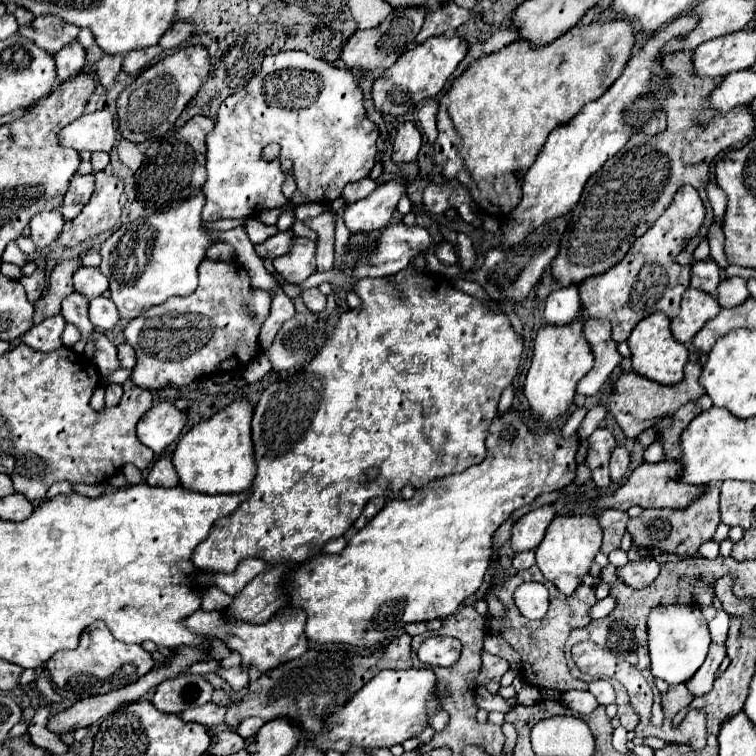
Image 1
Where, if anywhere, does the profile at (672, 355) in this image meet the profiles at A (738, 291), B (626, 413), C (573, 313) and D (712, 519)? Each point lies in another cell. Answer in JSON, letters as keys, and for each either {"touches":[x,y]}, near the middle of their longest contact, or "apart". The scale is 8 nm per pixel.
{"A":"apart","B":{"touches":[659,382]},"C":"apart","D":"apart"}

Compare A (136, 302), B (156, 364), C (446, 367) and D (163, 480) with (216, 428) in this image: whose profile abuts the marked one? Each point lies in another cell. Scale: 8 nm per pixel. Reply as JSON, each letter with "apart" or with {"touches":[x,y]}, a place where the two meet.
{"A":"apart","B":"apart","C":{"touches":[253,448]},"D":{"touches":[175,469]}}

